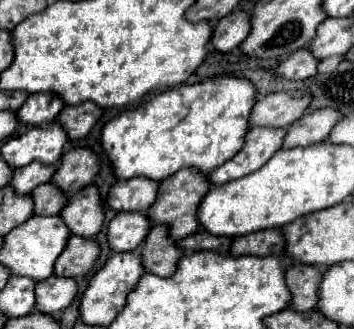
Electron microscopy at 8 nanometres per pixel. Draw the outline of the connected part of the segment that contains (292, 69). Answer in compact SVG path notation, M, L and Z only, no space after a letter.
M300 48L300 52L292 52L284 62L278 64L276 76L286 80L306 80L316 74L318 60L306 50Z

